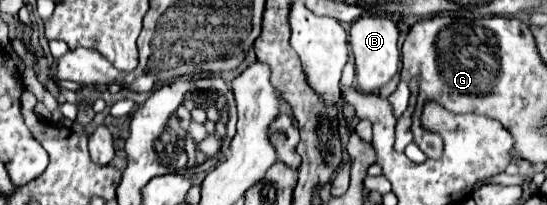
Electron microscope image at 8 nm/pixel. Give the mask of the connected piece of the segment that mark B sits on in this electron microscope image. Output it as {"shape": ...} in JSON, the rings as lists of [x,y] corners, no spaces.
{"shape":[[[363,16],[353,22],[349,32],[349,44],[355,58],[357,72],[357,90],[361,94],[377,94],[397,72],[401,62],[401,52],[397,46],[399,28],[387,16]]]}

